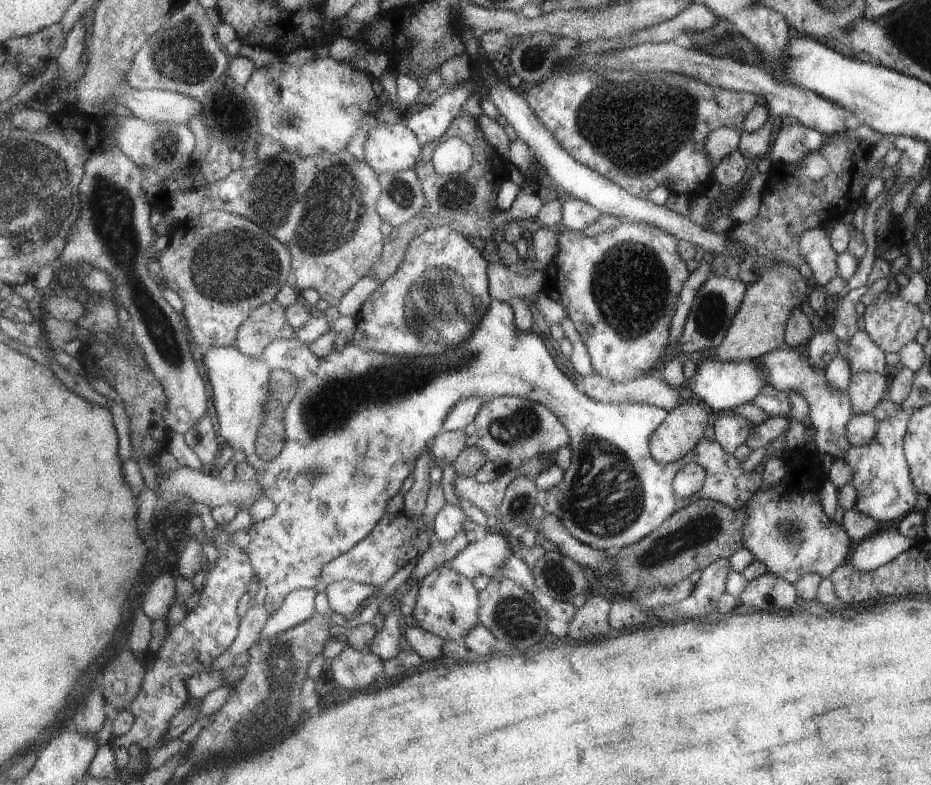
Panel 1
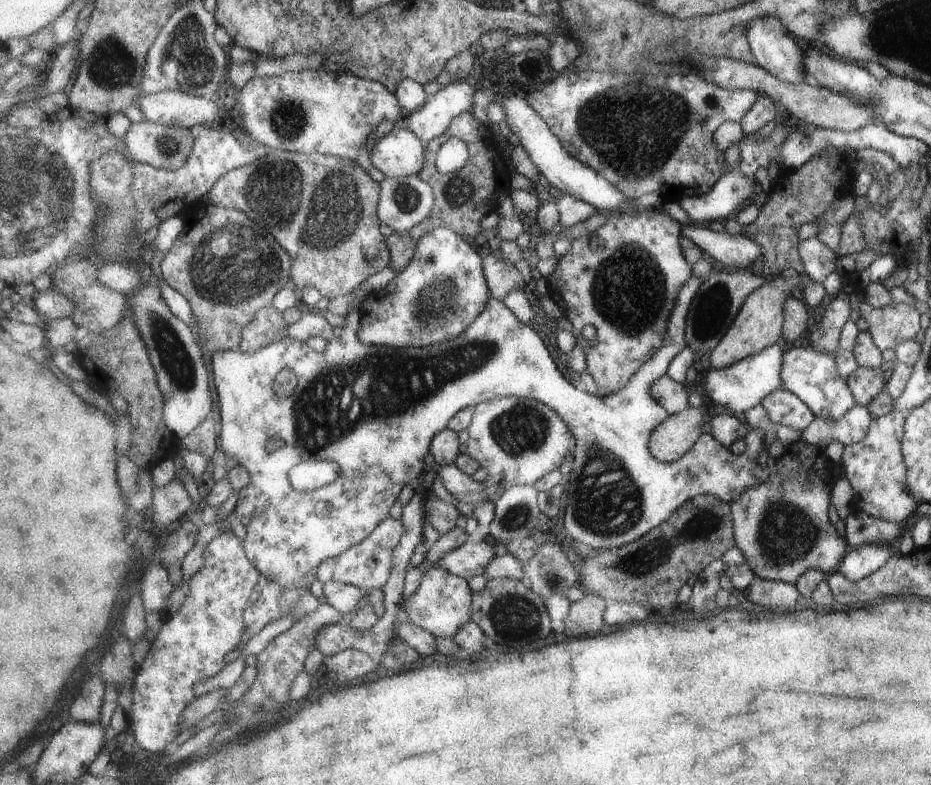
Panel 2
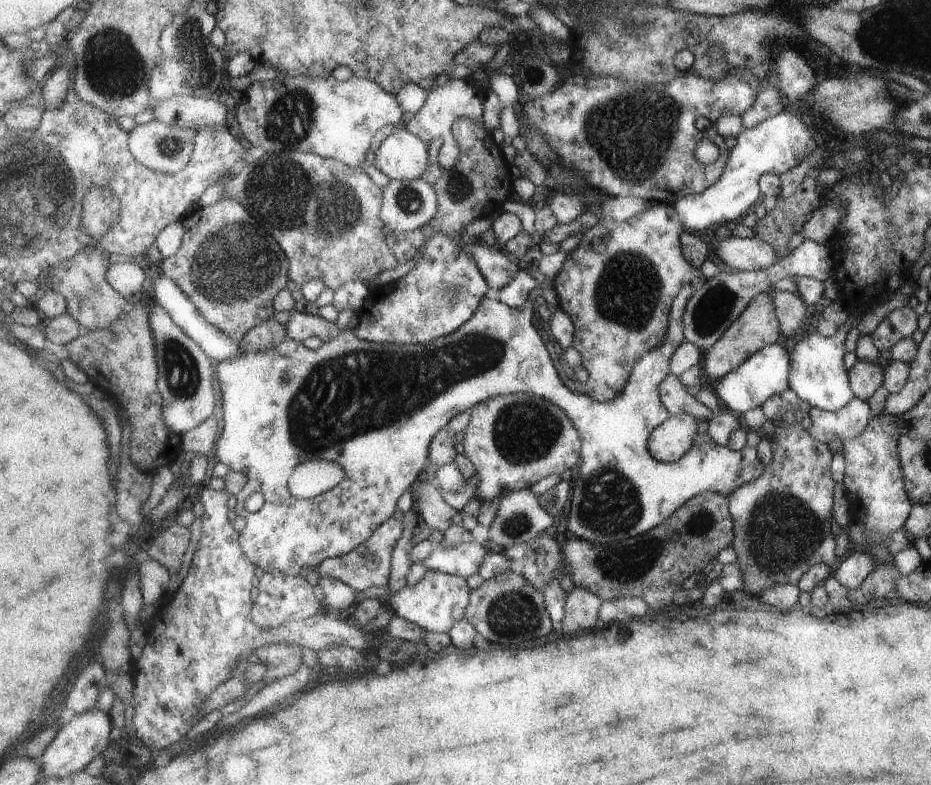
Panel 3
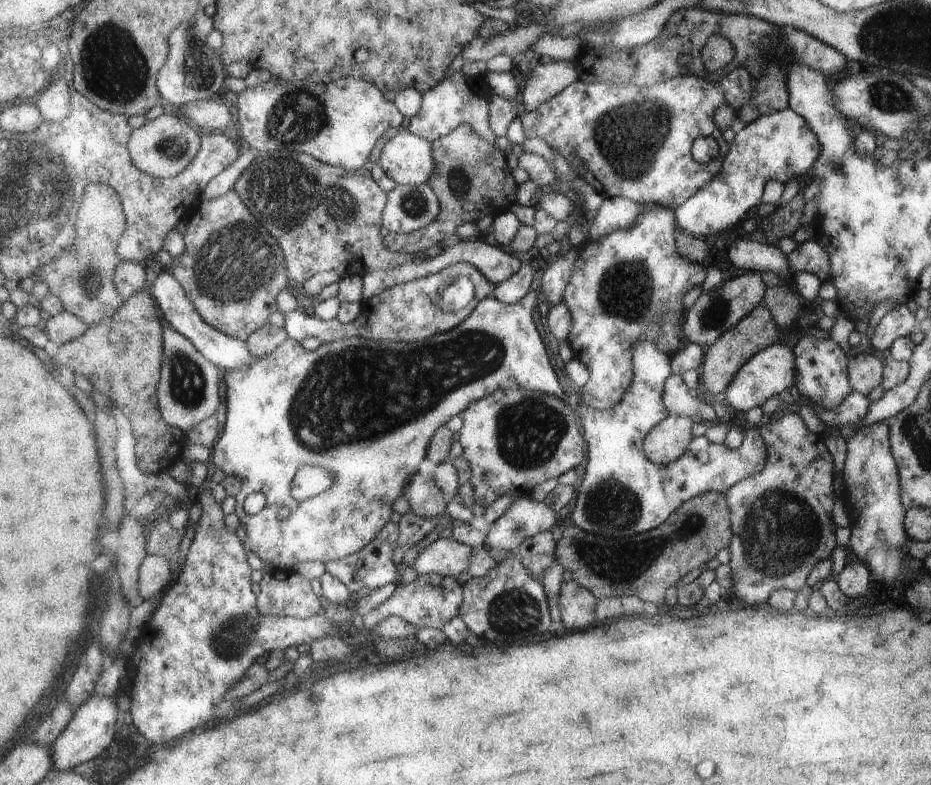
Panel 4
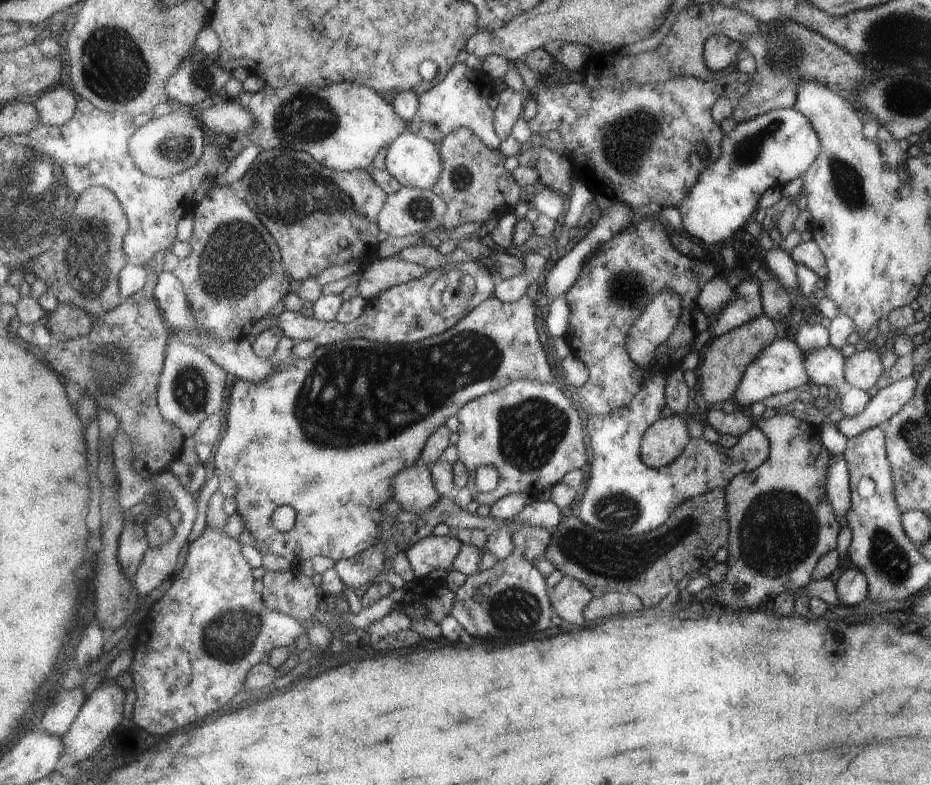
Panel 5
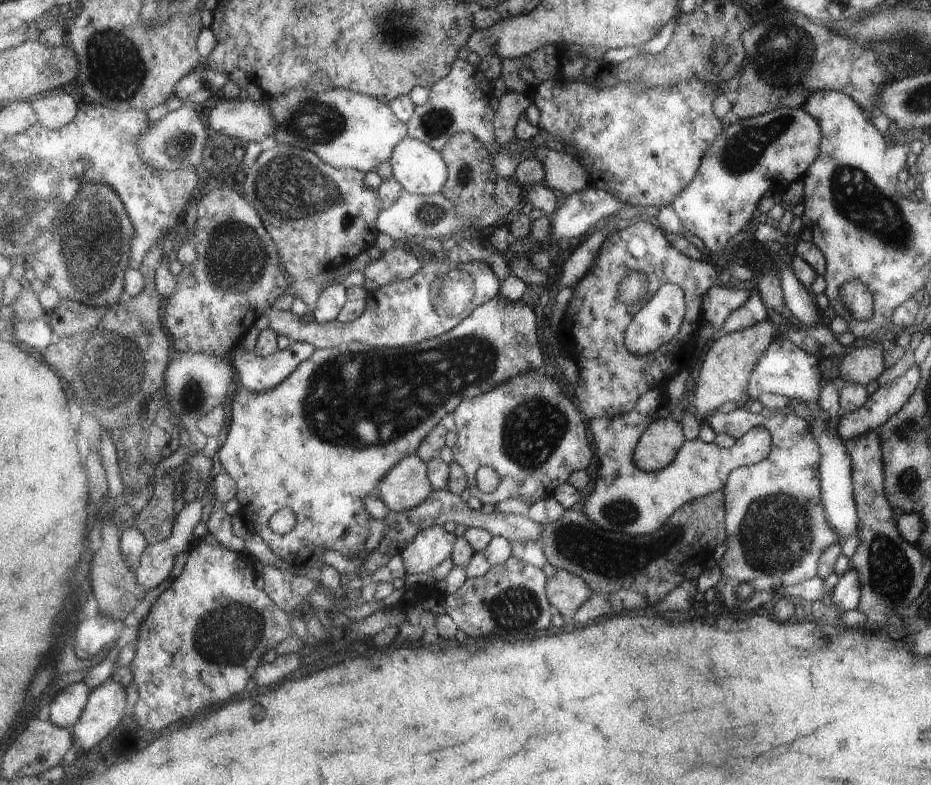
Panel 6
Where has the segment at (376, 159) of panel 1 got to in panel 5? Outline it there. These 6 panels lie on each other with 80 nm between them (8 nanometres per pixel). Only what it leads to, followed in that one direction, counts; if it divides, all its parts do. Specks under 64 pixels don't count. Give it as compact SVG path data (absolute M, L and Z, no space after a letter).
M409 130L386 151L387 172L402 186L433 190L442 177L438 146Z

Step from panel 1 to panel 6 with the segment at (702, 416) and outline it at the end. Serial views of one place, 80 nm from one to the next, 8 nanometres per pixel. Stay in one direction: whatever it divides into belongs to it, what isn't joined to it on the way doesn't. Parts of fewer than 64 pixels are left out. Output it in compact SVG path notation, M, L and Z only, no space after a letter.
M680 417L658 419L642 434L634 461L641 470L657 472L676 463L679 451L686 445Z

